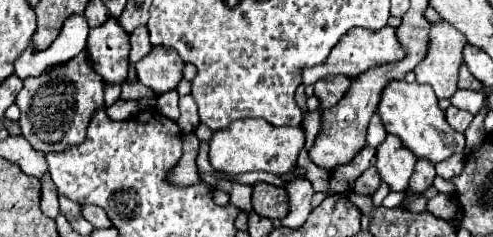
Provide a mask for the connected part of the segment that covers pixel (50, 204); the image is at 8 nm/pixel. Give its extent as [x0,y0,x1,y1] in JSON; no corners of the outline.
[41,174,59,220]

